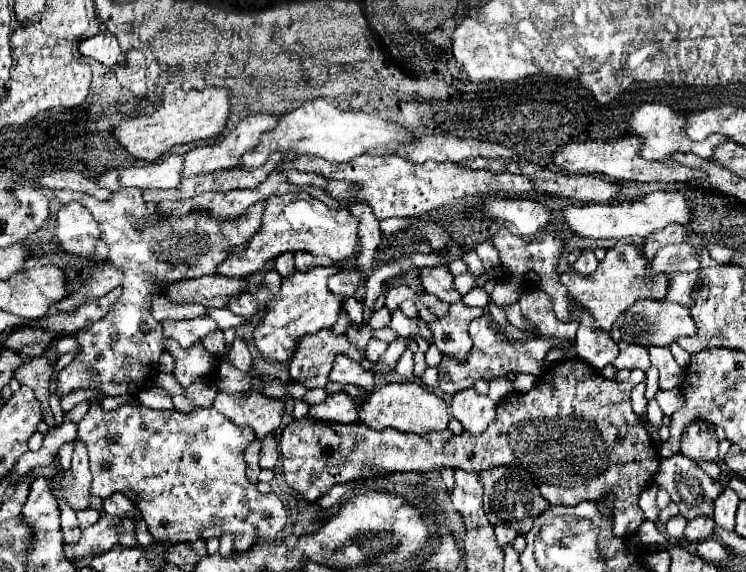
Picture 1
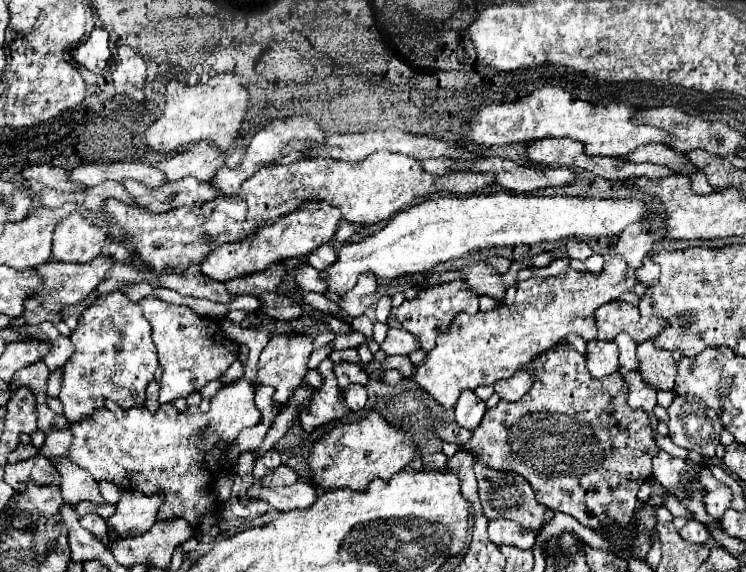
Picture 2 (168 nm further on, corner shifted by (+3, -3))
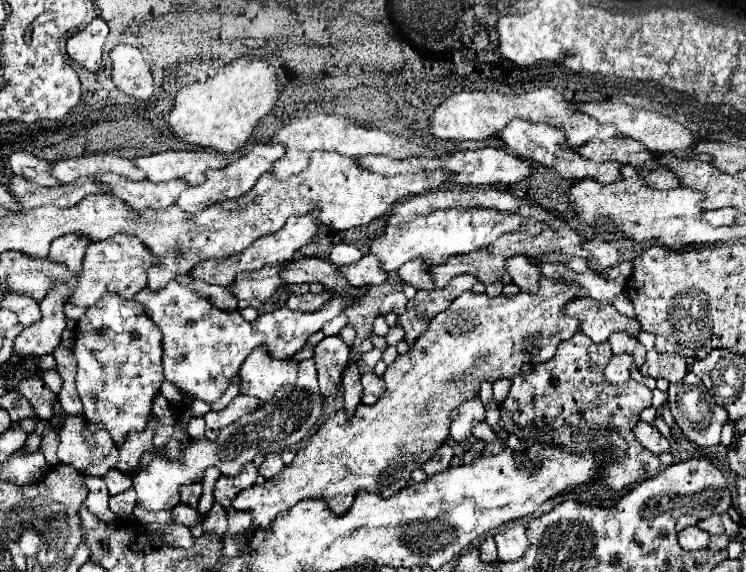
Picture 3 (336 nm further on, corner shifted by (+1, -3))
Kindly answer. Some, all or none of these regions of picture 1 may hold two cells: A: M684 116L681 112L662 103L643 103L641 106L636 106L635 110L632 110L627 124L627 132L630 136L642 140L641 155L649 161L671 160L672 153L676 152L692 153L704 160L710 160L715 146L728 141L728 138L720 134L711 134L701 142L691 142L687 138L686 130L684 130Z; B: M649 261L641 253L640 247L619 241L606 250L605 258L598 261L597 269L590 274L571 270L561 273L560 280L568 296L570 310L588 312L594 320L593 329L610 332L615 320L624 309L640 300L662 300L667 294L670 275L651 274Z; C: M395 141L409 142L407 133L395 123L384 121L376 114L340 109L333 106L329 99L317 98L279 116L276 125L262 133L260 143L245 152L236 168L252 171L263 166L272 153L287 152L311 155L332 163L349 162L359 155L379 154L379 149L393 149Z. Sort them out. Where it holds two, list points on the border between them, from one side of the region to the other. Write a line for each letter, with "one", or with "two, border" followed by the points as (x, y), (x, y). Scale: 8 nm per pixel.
A: one
B: one
C: one

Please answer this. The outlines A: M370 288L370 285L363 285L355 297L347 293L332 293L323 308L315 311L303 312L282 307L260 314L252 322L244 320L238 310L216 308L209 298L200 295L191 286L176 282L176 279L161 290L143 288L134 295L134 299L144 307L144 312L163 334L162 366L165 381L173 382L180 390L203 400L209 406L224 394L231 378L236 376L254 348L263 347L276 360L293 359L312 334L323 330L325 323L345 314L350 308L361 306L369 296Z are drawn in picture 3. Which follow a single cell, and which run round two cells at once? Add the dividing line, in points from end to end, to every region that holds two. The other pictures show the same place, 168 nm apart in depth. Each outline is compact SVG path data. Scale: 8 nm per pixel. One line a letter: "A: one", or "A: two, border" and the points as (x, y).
A: one

